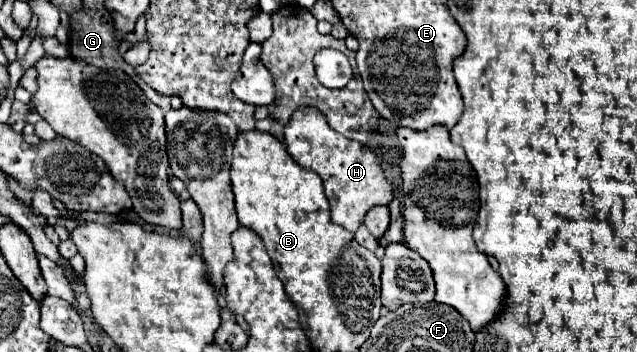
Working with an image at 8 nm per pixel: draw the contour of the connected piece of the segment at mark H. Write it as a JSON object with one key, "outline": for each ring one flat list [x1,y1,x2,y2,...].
{"outline":[[305,106,301,110,295,110,291,116,289,124,285,126,283,132,283,142,287,152,293,156,299,166,315,170,323,184,325,184,325,196,331,204,331,220,333,224,339,224,347,228,349,232,357,232,359,226,363,224,365,214,373,206,389,204,393,200,393,186,385,178,375,154,371,152,369,146,349,140,341,134,337,134,325,114,313,106]]}

